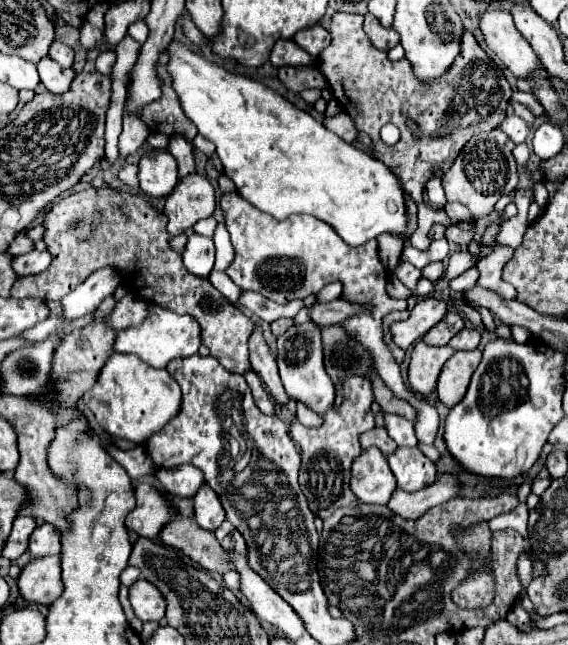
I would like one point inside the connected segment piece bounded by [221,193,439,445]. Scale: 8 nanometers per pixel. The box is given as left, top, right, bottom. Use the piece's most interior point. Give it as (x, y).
(284, 260)

